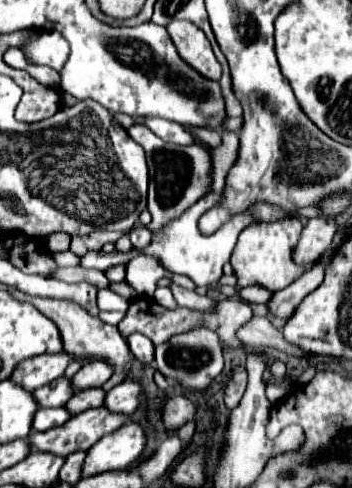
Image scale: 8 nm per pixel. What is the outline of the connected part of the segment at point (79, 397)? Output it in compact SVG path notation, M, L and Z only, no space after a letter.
M88 388L88 390L82 390L78 394L74 394L70 400L68 400L68 406L64 406L66 410L70 410L72 416L80 414L82 410L90 410L90 408L100 408L104 404L104 390L100 388Z

